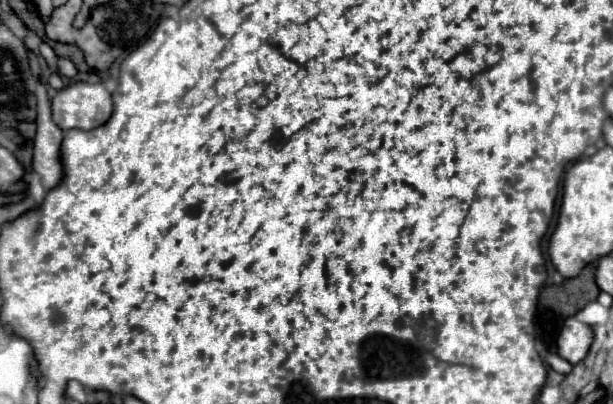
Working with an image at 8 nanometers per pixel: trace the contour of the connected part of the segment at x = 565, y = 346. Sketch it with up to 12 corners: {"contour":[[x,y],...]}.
{"contour":[[564,321],[558,355],[576,365],[594,341],[592,327]]}

